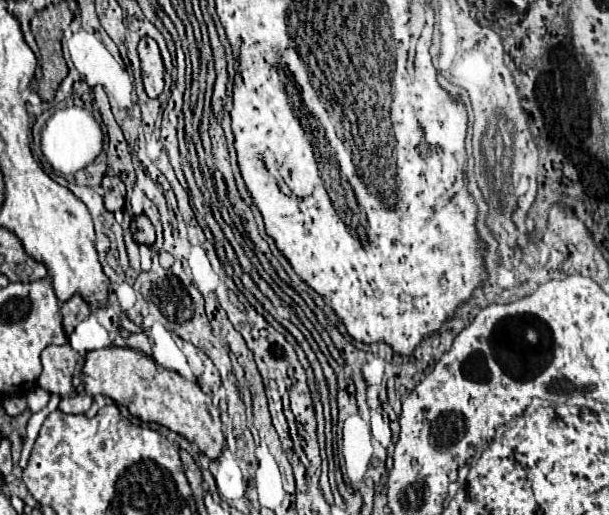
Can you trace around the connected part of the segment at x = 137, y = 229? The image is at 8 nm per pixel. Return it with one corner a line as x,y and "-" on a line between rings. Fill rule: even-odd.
145,214
133,218
133,222
131,222
131,234
133,234
133,240
135,240
137,244
153,246
153,242
155,242
153,224
149,222
149,218
147,218

